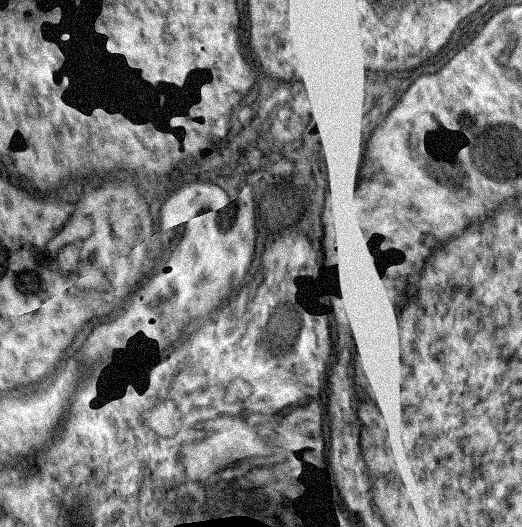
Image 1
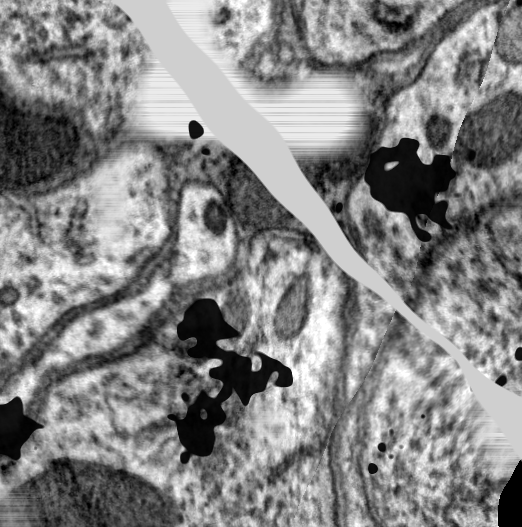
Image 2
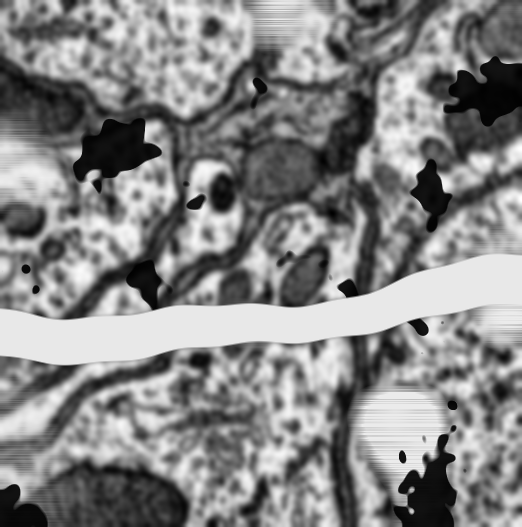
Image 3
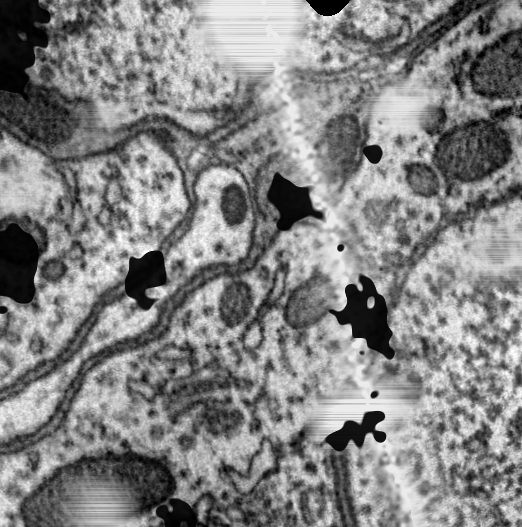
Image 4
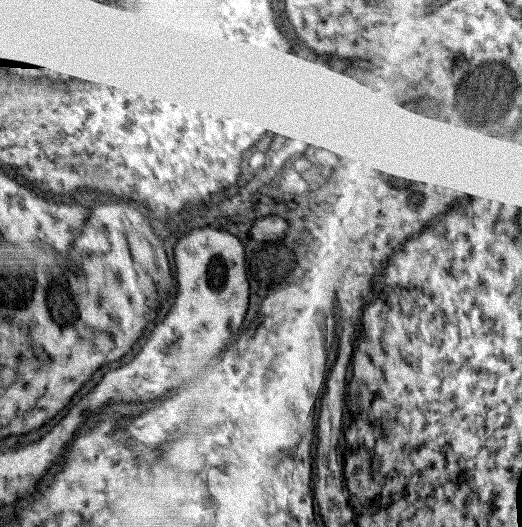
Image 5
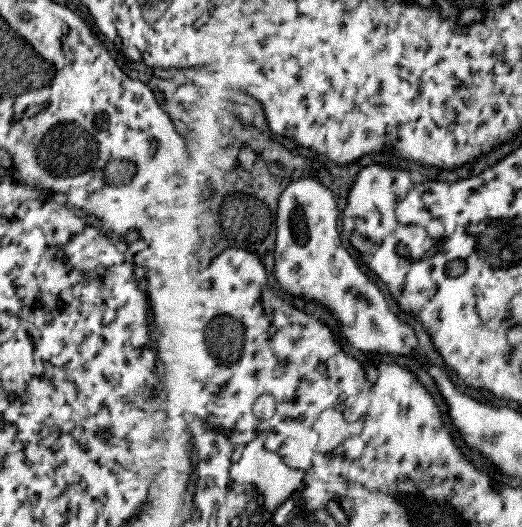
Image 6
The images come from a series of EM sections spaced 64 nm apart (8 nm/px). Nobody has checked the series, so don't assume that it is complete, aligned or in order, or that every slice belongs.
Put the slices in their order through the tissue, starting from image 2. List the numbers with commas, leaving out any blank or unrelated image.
2, 3, 4, 6, 1, 5

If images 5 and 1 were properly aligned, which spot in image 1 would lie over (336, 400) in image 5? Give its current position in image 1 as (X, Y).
(342, 390)

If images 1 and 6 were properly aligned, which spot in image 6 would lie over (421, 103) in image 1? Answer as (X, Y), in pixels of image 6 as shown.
(141, 107)

